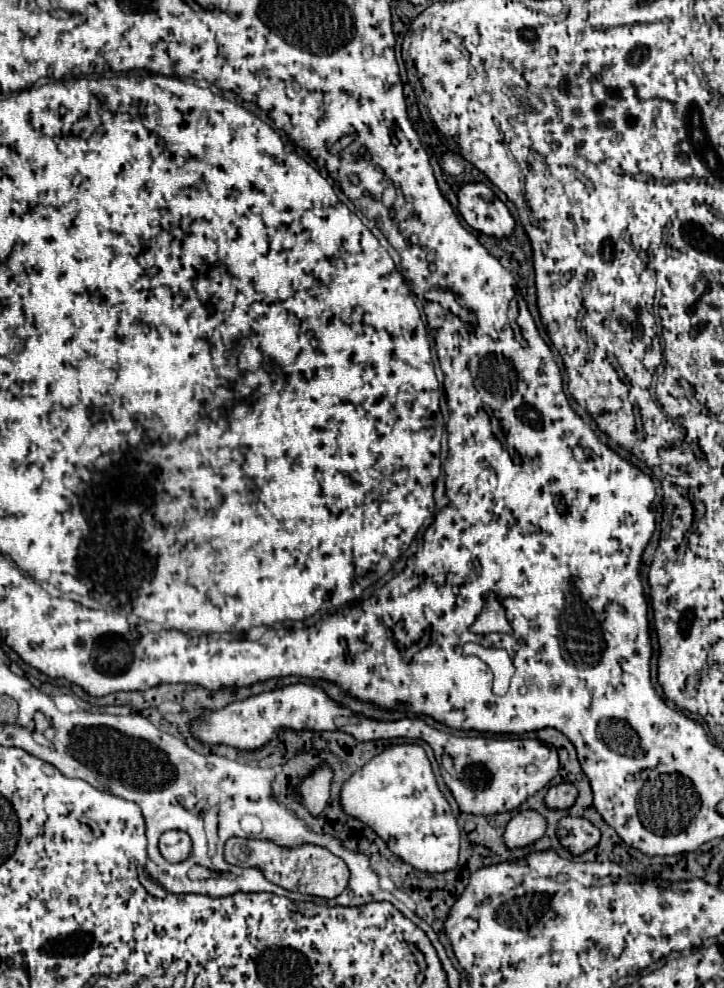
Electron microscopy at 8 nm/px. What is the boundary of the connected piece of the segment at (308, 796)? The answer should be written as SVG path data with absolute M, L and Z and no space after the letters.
M319 765L315 773L303 779L303 785L295 791L301 803L311 811L311 815L319 815L325 809L331 781L333 781L333 771L327 765Z

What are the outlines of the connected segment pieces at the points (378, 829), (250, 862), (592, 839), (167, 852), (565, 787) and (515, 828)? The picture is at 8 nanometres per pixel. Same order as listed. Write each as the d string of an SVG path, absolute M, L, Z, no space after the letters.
M393 745L357 769L341 787L341 805L347 815L369 825L405 863L425 873L445 873L455 869L459 859L459 837L457 819L451 813L447 799L441 795L431 763L421 745Z
M231 837L225 843L225 859L231 865L237 867L257 867L263 871L263 875L287 889L287 891L299 891L305 895L317 895L317 897L337 897L343 893L349 881L349 869L345 861L337 855L333 855L329 849L319 845L297 845L297 847L281 847L267 839L251 839L251 837Z
M565 817L559 821L557 827L557 837L561 841L561 845L571 853L571 855L581 855L589 849L593 849L599 843L599 829L589 823L587 819L579 819L579 817Z
M165 831L161 835L161 841L159 841L159 849L161 849L161 855L171 861L171 863L179 863L183 859L189 857L191 853L191 839L187 833L183 831Z
M561 783L561 785L553 785L549 787L547 795L545 795L545 805L549 809L569 809L577 799L577 791L573 783Z
M521 811L507 823L503 841L509 849L527 847L539 841L545 835L545 829L547 829L547 821L537 811Z

